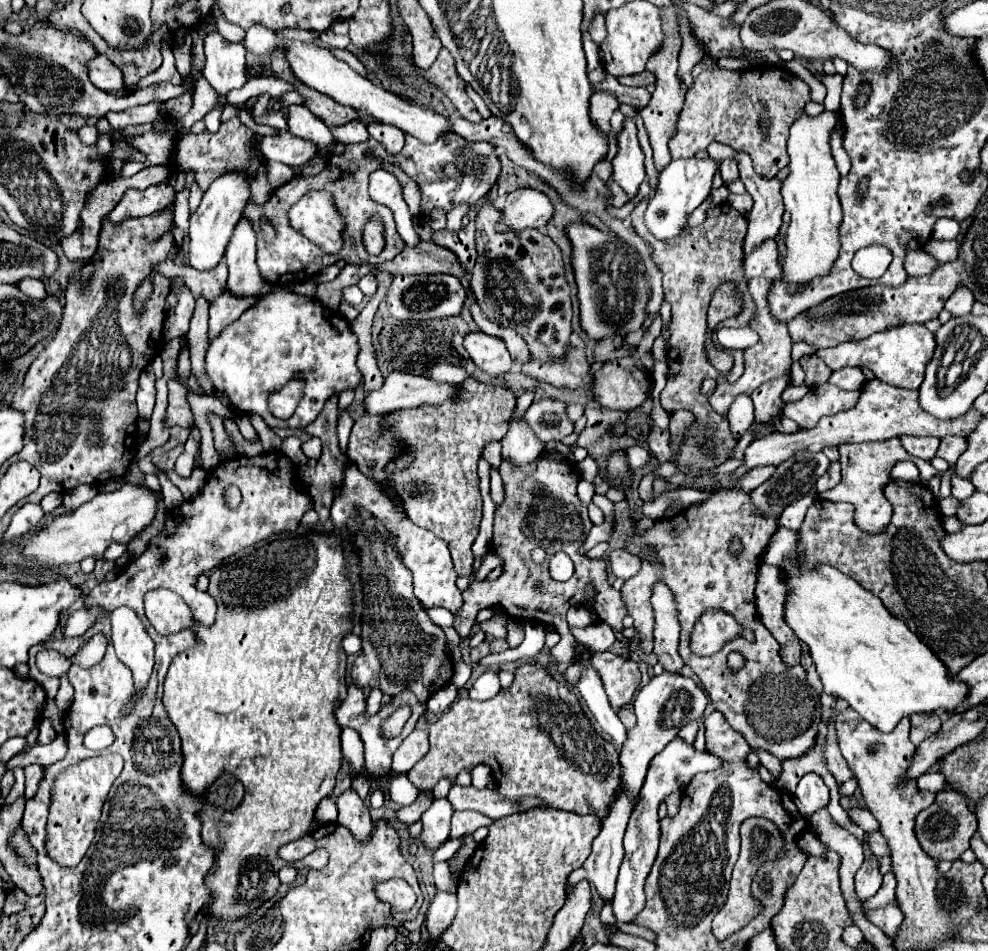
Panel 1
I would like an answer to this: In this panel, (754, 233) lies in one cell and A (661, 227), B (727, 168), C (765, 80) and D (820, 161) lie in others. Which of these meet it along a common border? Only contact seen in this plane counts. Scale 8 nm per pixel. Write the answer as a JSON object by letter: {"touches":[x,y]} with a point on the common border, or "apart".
{"A":{"touches":[714,159]},"B":{"touches":[736,162]},"C":{"touches":[747,153]},"D":{"touches":[781,196]}}

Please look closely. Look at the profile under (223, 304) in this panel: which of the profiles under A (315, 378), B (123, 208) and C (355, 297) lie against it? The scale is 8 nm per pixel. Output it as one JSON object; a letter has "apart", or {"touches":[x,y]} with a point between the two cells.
{"A":{"touches":[235,320]},"B":"apart","C":"apart"}

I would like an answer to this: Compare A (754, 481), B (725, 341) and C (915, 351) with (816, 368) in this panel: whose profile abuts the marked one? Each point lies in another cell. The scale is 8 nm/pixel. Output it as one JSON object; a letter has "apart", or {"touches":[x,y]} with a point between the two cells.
{"A":"apart","B":"apart","C":{"touches":[824,362]}}

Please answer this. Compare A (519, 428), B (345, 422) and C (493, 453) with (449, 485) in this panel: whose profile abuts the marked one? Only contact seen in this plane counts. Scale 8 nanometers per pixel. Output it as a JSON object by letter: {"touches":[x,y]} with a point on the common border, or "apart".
{"A":{"touches":[508,428]},"B":{"touches":[348,437]},"C":{"touches":[486,445]}}

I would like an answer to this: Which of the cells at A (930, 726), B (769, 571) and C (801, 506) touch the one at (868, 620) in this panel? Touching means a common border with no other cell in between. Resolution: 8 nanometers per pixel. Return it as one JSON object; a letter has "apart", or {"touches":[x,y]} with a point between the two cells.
{"A":{"touches":[924,714]},"B":{"touches":[785,597]},"C":{"touches":[788,529]}}

